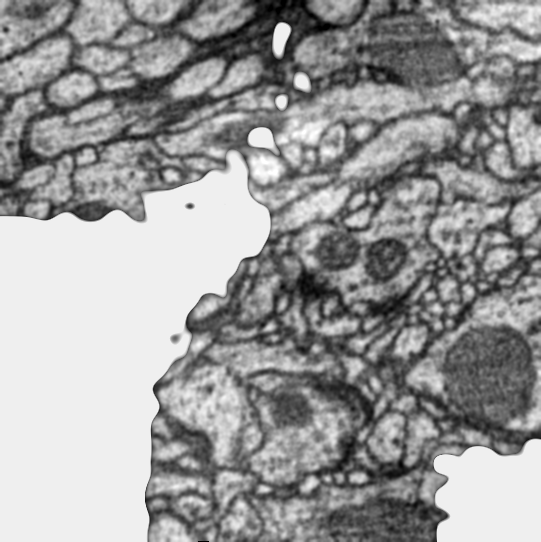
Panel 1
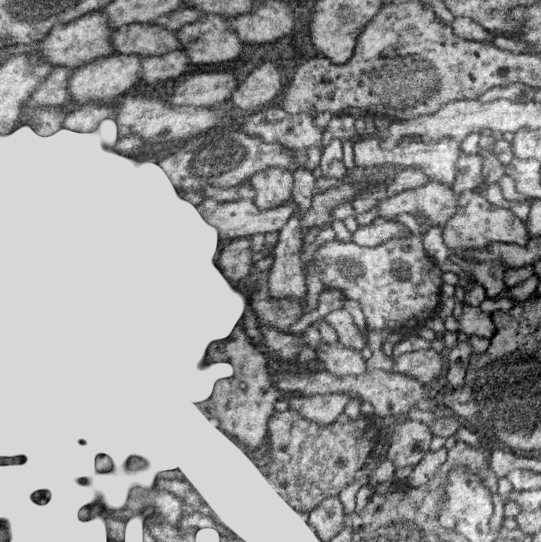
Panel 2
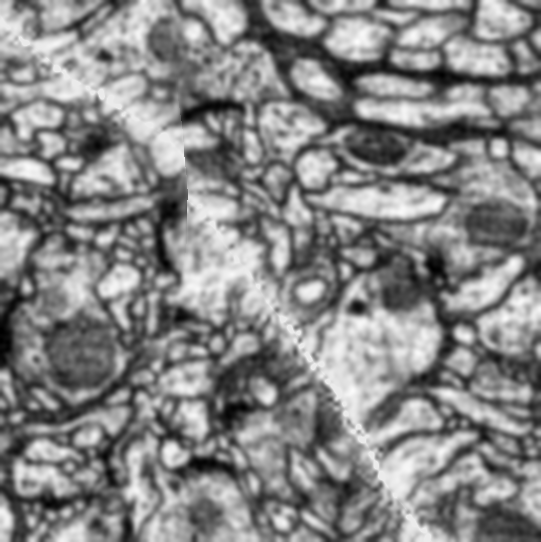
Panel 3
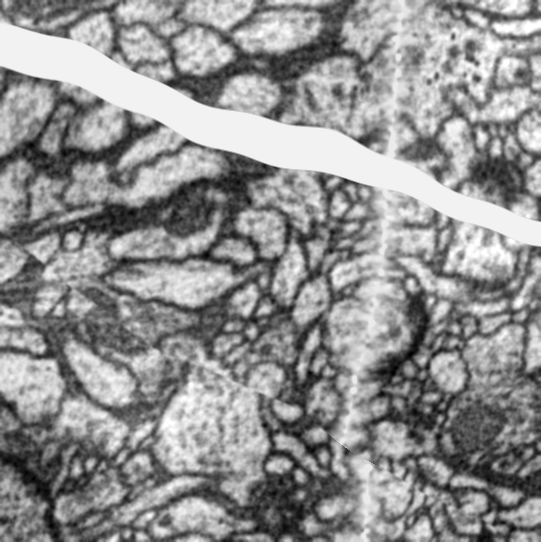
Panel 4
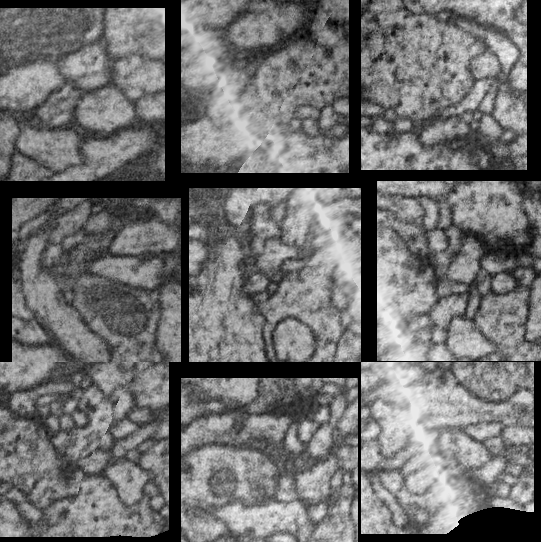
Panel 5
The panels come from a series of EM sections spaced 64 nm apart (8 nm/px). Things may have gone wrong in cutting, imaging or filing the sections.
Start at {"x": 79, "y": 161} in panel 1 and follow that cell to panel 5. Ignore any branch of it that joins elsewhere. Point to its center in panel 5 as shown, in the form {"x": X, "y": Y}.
{"x": 99, "y": 224}

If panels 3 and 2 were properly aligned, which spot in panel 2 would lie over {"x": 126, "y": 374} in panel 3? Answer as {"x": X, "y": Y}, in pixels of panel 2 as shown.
{"x": 470, "y": 421}

